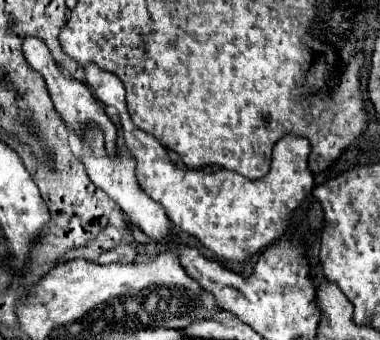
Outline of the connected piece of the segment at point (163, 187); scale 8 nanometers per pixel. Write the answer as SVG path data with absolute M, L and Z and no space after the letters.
M88 64L84 74L86 84L98 96L98 100L104 106L118 110L124 144L130 156L136 160L136 178L142 190L164 206L174 226L182 228L184 234L194 236L198 244L216 258L246 264L264 246L272 244L284 234L290 212L312 192L314 178L308 170L312 144L308 138L296 134L280 138L274 146L272 168L260 180L248 180L232 170L204 172L204 169L181 169L168 158L168 152L152 134L132 124L126 110L126 90L114 74L100 70L96 64Z

